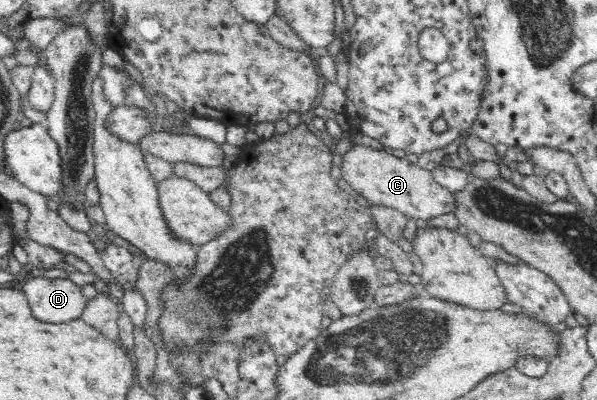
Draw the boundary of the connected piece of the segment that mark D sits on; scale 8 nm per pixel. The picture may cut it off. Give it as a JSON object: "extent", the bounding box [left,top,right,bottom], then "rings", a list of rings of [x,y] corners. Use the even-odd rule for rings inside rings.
{"extent":[22,277,87,323],"rings":[[[33,277],[22,287],[33,316],[46,323],[66,323],[79,319],[87,299],[79,285],[67,278]]]}

